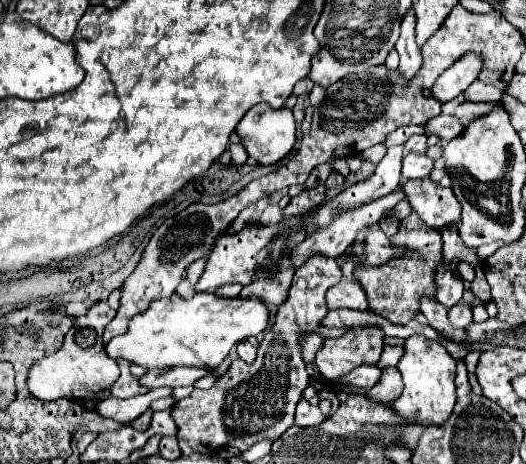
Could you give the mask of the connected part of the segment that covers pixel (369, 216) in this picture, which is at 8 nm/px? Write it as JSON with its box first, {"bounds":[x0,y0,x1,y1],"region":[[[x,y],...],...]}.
{"bounds":[293,190,405,268],"region":[[[395,190],[395,192],[391,192],[391,194],[387,194],[387,196],[379,198],[379,200],[369,202],[367,206],[361,206],[361,208],[357,208],[357,210],[351,210],[349,214],[343,214],[341,218],[337,218],[337,222],[333,222],[333,226],[329,226],[329,230],[319,230],[317,234],[307,236],[299,246],[293,248],[293,266],[299,268],[299,266],[303,266],[303,264],[305,264],[309,258],[313,258],[313,256],[337,258],[337,256],[343,254],[345,248],[355,240],[355,236],[359,234],[359,230],[369,228],[371,224],[379,222],[379,218],[383,216],[383,212],[385,212],[385,210],[391,210],[391,208],[393,208],[397,202],[401,202],[403,198],[405,198],[405,194],[401,194],[401,190]]]}

